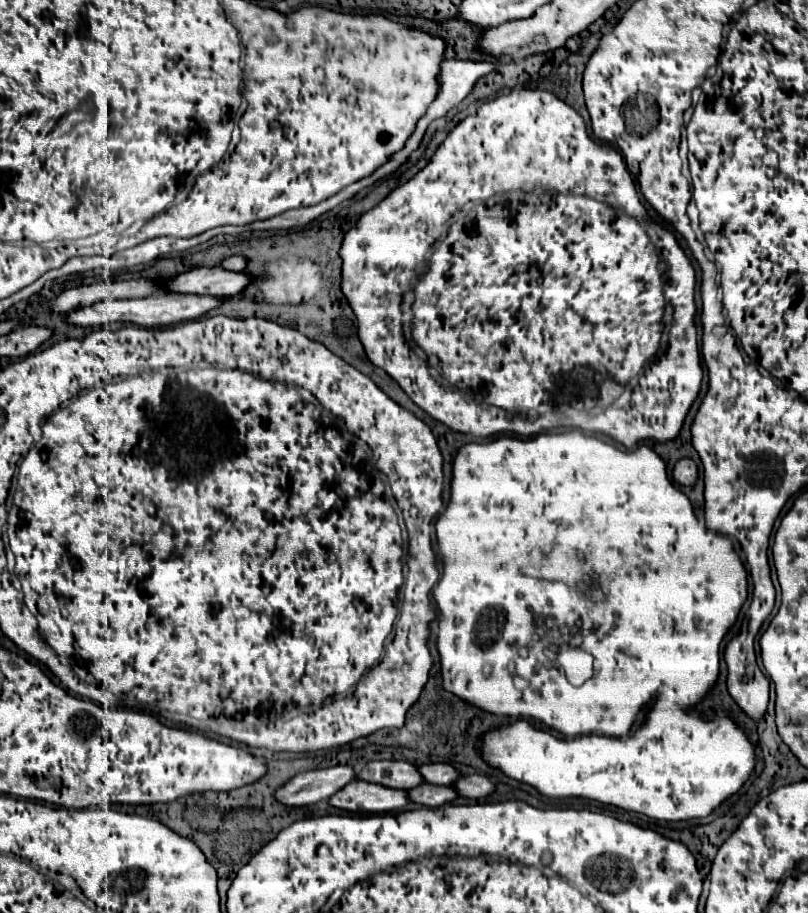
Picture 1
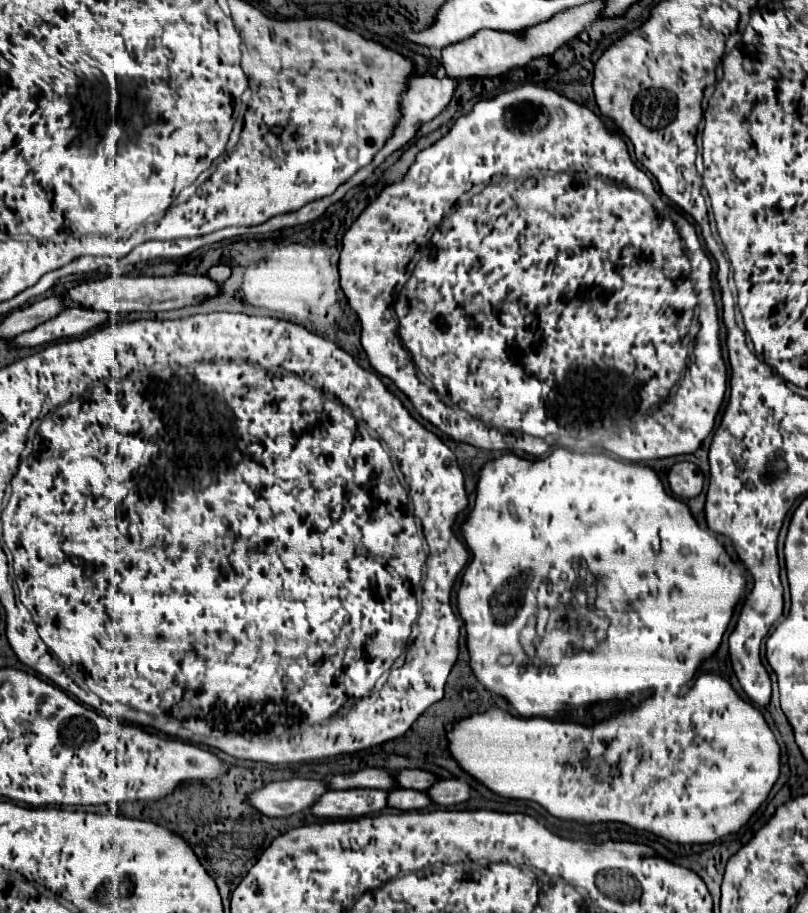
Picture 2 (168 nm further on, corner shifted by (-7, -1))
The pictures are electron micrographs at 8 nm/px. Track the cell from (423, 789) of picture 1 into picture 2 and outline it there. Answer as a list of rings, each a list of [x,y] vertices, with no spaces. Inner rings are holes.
[[[398,788],[394,792],[388,794],[388,806],[398,808],[398,810],[426,810],[426,806],[432,806],[434,802],[430,800],[430,796],[426,792],[418,792],[418,790],[404,790]]]

